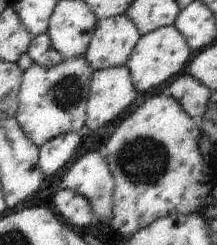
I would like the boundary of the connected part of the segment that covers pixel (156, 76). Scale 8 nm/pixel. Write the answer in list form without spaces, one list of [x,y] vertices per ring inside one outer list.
[[[166,26],[157,31],[141,35],[140,40],[136,43],[130,59],[126,66],[130,71],[130,78],[136,90],[148,94],[148,91],[156,89],[159,85],[172,78],[173,75],[182,73],[190,60],[190,47],[184,39],[184,35],[173,26]]]

